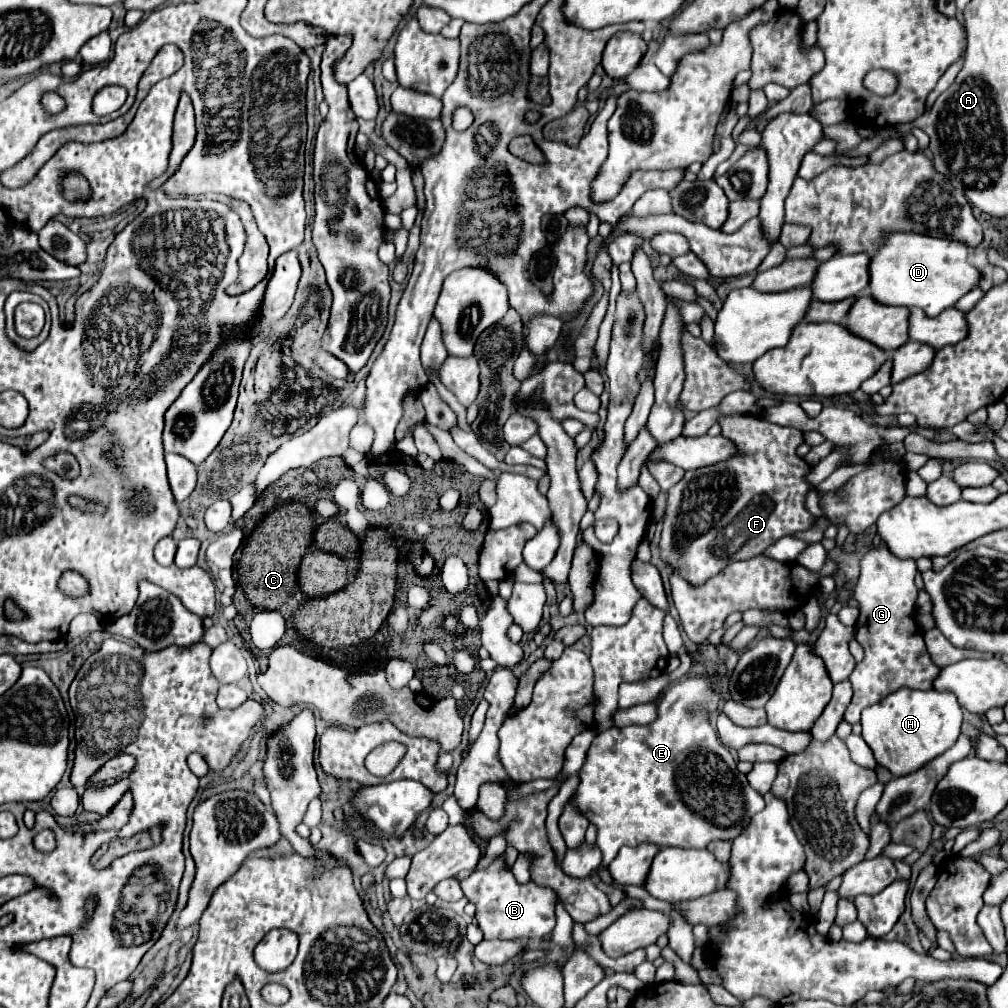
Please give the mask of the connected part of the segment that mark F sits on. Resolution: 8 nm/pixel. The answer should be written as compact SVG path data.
M729 415L721 417L717 423L721 425L721 435L735 443L737 453L715 465L687 471L685 477L675 487L671 487L669 507L659 543L663 561L679 571L689 583L705 583L727 563L761 555L777 539L807 531L817 521L805 509L807 491L811 491L813 487L805 479L811 471L811 465L797 455L797 447L803 443L803 433L799 429L775 425L765 421L763 417L753 415Z

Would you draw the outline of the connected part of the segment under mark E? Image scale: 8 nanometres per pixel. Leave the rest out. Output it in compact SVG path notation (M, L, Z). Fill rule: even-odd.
M687 679L687 681L675 681L671 683L663 697L657 701L657 707L659 707L659 719L653 721L651 725L631 725L631 727L611 727L607 731L601 731L595 735L589 751L587 751L587 759L579 771L579 785L577 789L573 791L573 799L571 799L571 805L583 815L589 819L589 823L593 823L597 827L597 847L601 849L603 853L603 865L609 865L613 861L613 857L617 855L617 851L623 847L623 845L639 845L639 843L657 843L661 847L693 847L693 849L705 849L709 841L715 841L715 839L727 839L727 841L733 841L735 835L739 835L739 831L743 831L743 827L747 827L747 823L751 821L751 817L755 813L759 813L765 803L763 803L763 797L749 785L747 777L743 773L737 771L737 763L733 759L733 755L727 751L727 747L721 743L717 731L711 727L709 723L709 715L717 709L717 701L719 701L719 695L713 693L711 689L711 679Z

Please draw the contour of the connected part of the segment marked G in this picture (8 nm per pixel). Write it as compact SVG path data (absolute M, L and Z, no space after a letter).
M883 543L871 547L861 559L861 573L853 587L853 597L861 605L861 613L857 619L857 641L865 649L865 659L857 663L849 681L853 683L853 699L845 711L845 721L855 725L859 715L865 707L875 705L885 695L901 689L933 689L933 681L941 673L931 661L927 653L923 631L917 629L915 621L915 601L917 601L917 587L915 587L917 565L915 559L899 559L893 555Z

